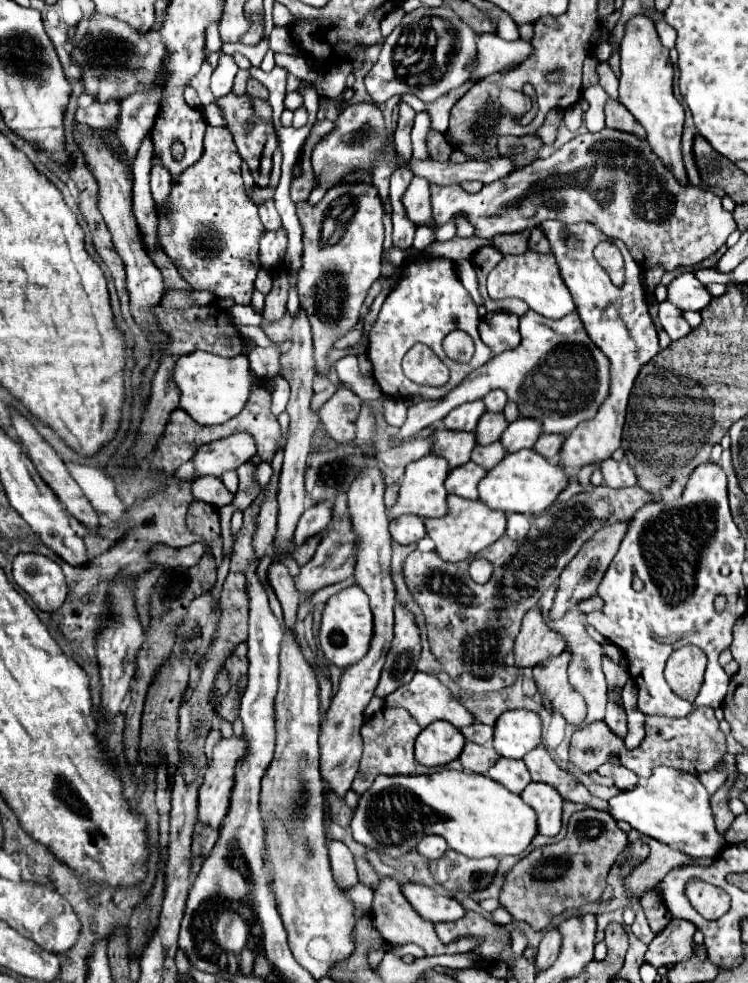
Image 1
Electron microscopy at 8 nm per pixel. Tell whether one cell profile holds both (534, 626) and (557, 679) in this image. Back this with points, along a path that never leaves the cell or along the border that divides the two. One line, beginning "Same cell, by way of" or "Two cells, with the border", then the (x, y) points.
Two cells, with the border (531, 669), (541, 661), (556, 657), (566, 650)

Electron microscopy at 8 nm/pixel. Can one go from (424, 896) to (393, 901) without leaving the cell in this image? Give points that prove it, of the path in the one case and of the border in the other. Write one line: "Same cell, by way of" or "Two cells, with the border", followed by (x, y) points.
Two cells, with the border (402, 885), (403, 895), (411, 904), (411, 907), (423, 919), (434, 924)

